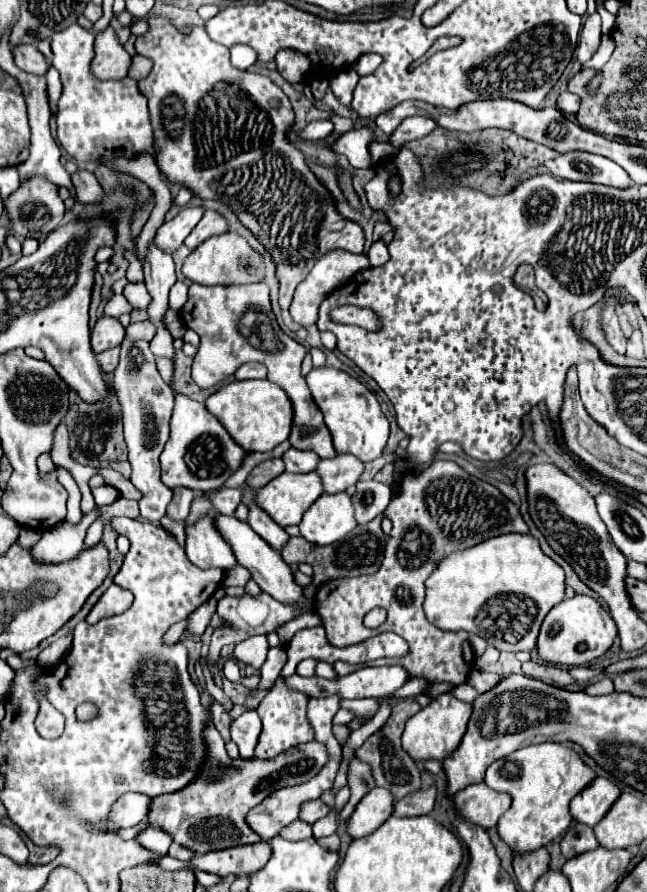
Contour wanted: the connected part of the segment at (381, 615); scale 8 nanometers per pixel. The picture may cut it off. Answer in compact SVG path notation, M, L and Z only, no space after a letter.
M373 609L373 611L369 611L369 613L365 615L363 625L365 625L365 627L379 627L381 623L385 623L385 617L387 617L387 613L385 613L383 609Z

